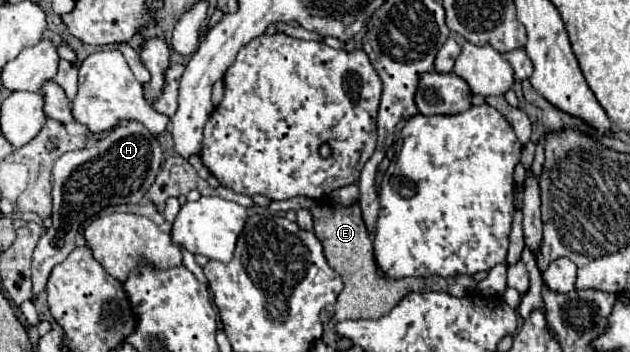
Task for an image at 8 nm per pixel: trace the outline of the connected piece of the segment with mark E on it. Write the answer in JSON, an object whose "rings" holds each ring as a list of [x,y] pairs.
{"rings":[[[324,200],[324,202],[312,202],[310,212],[314,216],[314,234],[324,246],[324,254],[328,264],[342,276],[344,290],[338,296],[336,302],[336,320],[358,320],[358,318],[380,318],[388,314],[408,292],[450,292],[456,296],[466,296],[476,290],[476,280],[472,276],[456,276],[456,278],[442,278],[442,276],[428,276],[428,278],[384,278],[374,262],[374,246],[372,236],[366,228],[366,222],[362,218],[360,202],[356,200],[350,206],[342,206],[338,202]]]}

